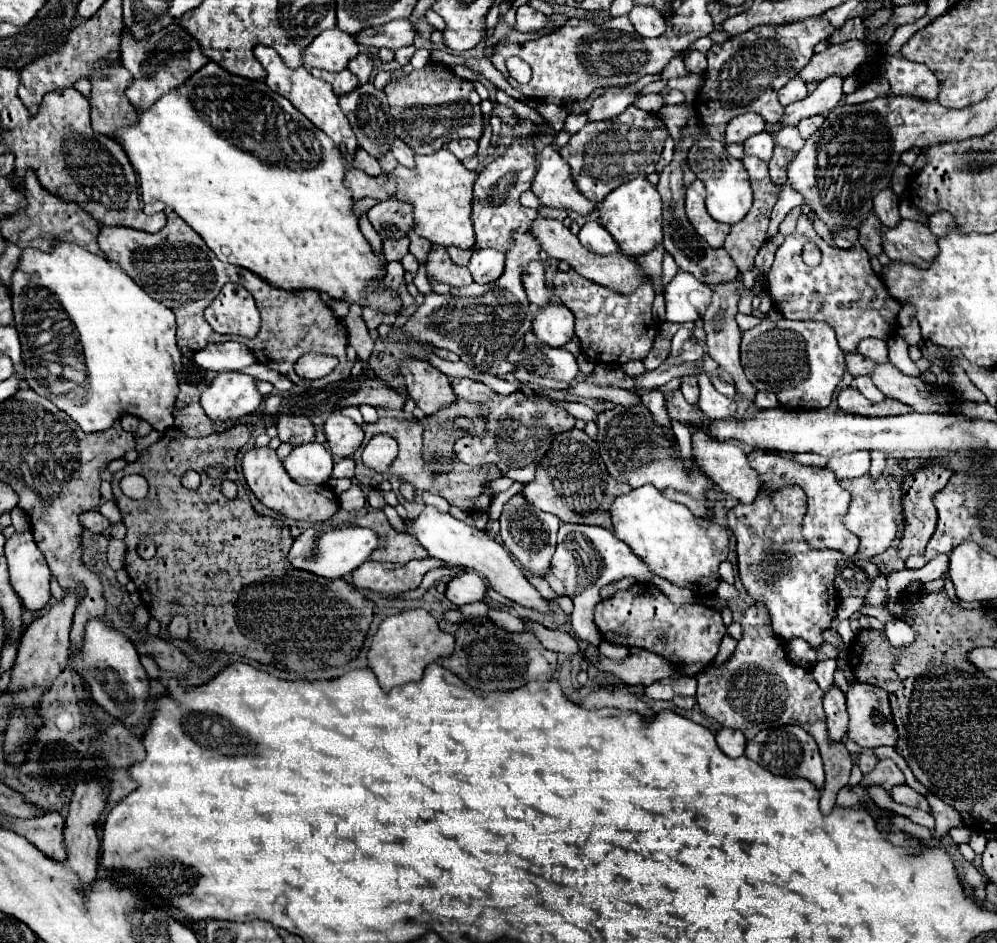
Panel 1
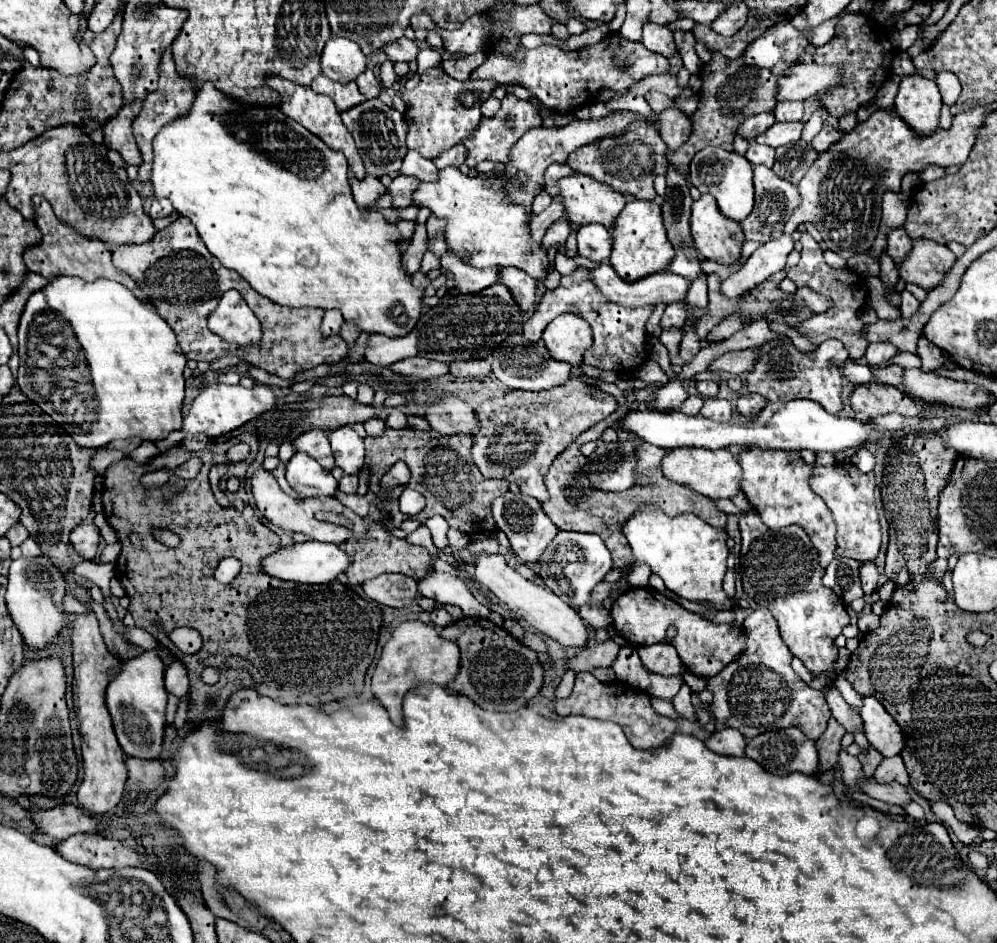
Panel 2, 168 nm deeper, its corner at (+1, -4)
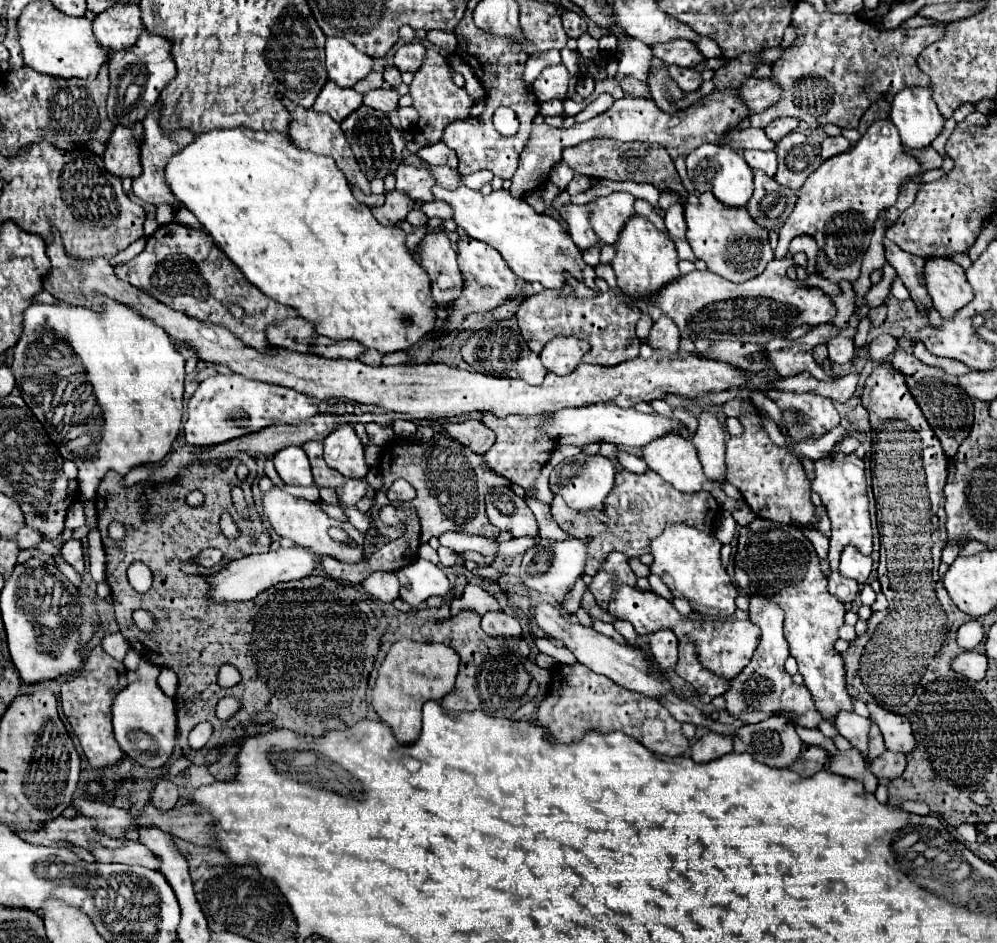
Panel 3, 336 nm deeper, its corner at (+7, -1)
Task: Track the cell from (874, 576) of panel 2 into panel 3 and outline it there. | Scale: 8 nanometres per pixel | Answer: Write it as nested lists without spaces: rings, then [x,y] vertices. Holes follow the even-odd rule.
[[[849,544],[841,552],[839,570],[841,570],[841,574],[845,574],[845,578],[853,578],[859,584],[863,584],[871,574],[871,556],[861,554],[855,546]]]

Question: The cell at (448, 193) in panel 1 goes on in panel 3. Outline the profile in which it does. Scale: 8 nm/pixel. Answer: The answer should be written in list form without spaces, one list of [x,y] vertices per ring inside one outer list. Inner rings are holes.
[[[435,186],[433,194],[437,200],[443,200],[453,208],[455,212],[453,220],[457,222],[459,228],[465,230],[465,234],[493,246],[521,280],[525,282],[537,280],[545,288],[561,292],[563,286],[567,284],[565,278],[567,272],[571,274],[571,278],[583,282],[587,288],[599,294],[599,288],[595,286],[597,274],[593,266],[587,266],[583,262],[581,258],[583,252],[571,242],[571,238],[555,218],[547,214],[537,214],[525,200],[513,198],[507,190],[483,196],[481,192],[471,190],[467,186],[461,186],[457,190],[445,190],[441,186]]]

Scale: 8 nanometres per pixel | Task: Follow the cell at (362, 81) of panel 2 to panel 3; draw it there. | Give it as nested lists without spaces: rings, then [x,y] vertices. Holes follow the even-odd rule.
[[[373,90],[369,94],[365,94],[365,106],[369,108],[375,108],[375,110],[381,110],[381,112],[391,112],[391,110],[397,110],[399,108],[399,94],[395,90]]]

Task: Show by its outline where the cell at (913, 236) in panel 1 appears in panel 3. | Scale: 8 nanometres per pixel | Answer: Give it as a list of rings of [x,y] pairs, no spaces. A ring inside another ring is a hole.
[[[949,258],[927,260],[925,280],[933,306],[945,320],[951,320],[975,296],[965,278],[965,270]]]

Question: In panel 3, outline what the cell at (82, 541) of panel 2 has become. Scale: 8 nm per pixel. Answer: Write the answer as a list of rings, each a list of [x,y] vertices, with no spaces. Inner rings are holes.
[[[67,540],[61,548],[61,556],[65,558],[65,562],[69,562],[79,574],[83,574],[83,566],[85,566],[85,560],[83,560],[83,546],[79,540]]]

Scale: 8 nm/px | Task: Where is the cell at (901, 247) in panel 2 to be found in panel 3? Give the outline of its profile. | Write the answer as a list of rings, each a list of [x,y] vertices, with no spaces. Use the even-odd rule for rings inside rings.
[[[883,240],[883,248],[885,248],[887,262],[897,270],[897,276],[901,276],[907,290],[911,292],[911,298],[913,298],[919,314],[923,314],[923,316],[929,314],[929,310],[933,308],[933,302],[927,292],[925,272],[923,272],[927,258],[913,256],[889,240]]]

